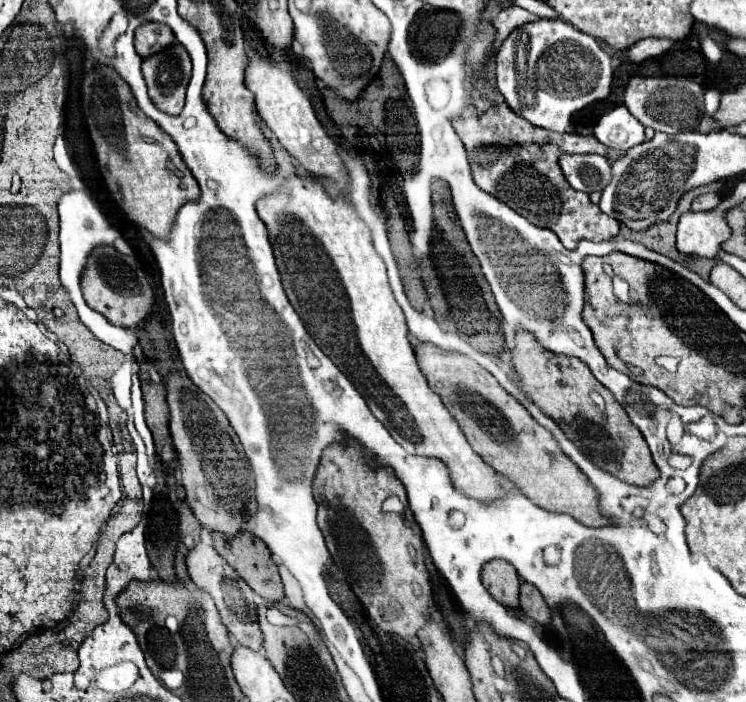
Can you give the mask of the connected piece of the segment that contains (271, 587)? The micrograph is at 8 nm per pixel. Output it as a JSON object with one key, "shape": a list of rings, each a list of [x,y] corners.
{"shape":[[[211,531],[211,539],[213,539],[213,547],[217,549],[217,553],[221,553],[221,557],[243,577],[243,581],[257,593],[261,595],[265,601],[269,603],[277,603],[283,599],[283,585],[279,579],[279,571],[277,565],[271,559],[271,553],[267,549],[267,545],[253,537],[249,531],[239,531],[235,537],[227,539],[223,533]]]}

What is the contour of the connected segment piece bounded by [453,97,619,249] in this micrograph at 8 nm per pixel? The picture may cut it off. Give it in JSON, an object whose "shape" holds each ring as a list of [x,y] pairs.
{"shape":[[[467,99],[467,109],[459,119],[453,121],[457,135],[461,137],[475,183],[507,203],[511,209],[527,217],[533,225],[547,227],[557,233],[559,241],[567,249],[575,249],[579,239],[611,239],[619,231],[619,223],[605,215],[599,205],[589,201],[587,193],[575,191],[563,177],[557,163],[561,151],[567,153],[601,153],[607,155],[607,147],[601,145],[593,135],[579,133],[555,133],[549,129],[533,127],[517,113],[509,109],[505,99],[495,99],[495,105],[485,113],[477,115],[473,99]]]}

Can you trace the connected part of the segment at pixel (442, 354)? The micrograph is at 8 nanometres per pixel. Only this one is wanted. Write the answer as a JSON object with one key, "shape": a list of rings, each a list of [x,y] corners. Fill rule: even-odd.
{"shape":[[[417,343],[413,351],[429,387],[441,397],[473,451],[481,455],[487,465],[505,475],[535,505],[549,511],[569,513],[591,527],[599,527],[601,523],[605,525],[605,519],[597,511],[597,491],[589,485],[587,477],[565,459],[551,433],[543,429],[489,371],[479,367],[467,355],[443,351],[433,343]]]}

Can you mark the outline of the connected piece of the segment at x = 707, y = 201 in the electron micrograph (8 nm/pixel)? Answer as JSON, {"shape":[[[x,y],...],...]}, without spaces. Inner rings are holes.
{"shape":[[[705,193],[705,195],[699,195],[699,197],[693,201],[691,209],[693,209],[693,211],[709,211],[709,209],[717,207],[719,201],[721,201],[721,199],[719,199],[717,193]]]}

